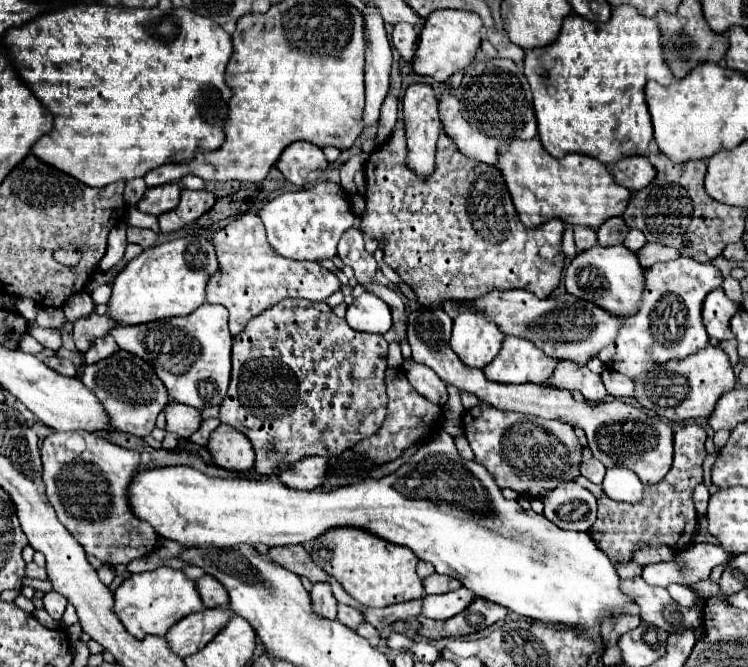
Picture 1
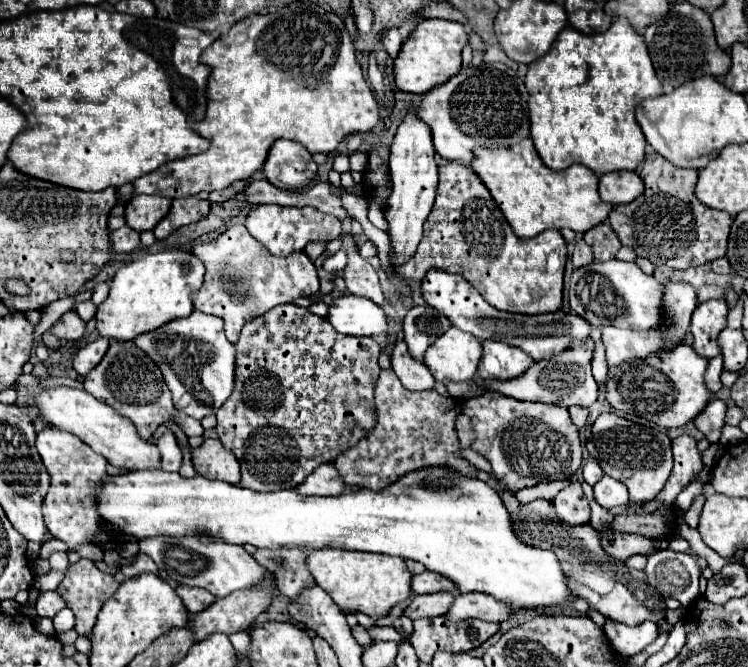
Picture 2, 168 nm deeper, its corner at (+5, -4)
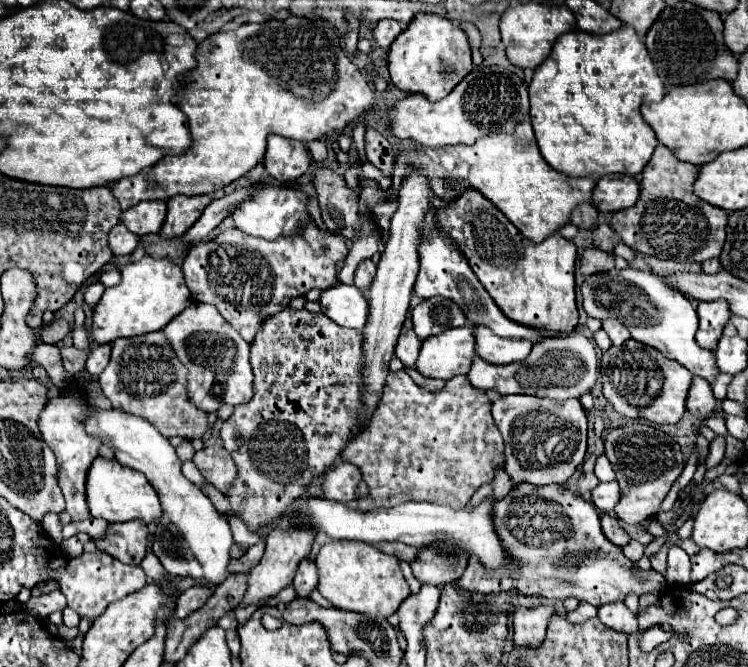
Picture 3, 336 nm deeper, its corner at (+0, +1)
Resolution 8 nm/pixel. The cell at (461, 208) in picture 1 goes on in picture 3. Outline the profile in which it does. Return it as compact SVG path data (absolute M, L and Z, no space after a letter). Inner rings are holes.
M469 190L447 208L437 210L443 230L469 260L479 282L487 288L499 310L517 324L549 332L547 336L569 336L577 326L575 304L575 244L559 234L543 242L527 240L489 200Z

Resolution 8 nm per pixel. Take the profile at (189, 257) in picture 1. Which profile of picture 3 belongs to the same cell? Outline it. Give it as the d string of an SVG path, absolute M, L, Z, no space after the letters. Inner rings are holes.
M143 256L135 264L123 266L123 282L107 288L97 306L93 308L91 340L95 344L111 344L117 338L131 338L147 332L163 330L177 314L181 314L191 304L189 288L183 284L181 266L169 260L155 260Z

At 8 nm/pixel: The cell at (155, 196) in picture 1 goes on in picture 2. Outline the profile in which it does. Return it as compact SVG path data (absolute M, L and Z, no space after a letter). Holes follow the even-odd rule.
M134 195L126 203L126 225L136 229L138 233L146 229L154 229L156 223L170 211L172 201L160 195Z

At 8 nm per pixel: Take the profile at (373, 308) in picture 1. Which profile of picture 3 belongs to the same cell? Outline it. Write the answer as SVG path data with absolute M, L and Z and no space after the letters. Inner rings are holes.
M337 284L329 290L323 290L319 304L321 312L343 328L353 328L361 332L367 322L367 298L355 286Z

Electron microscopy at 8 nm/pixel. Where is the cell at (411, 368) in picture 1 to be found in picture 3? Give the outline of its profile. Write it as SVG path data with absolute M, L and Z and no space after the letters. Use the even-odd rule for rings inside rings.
M403 330L395 348L397 358L403 362L403 366L415 368L415 360L419 356L419 348L421 348L421 340L417 338L415 330Z

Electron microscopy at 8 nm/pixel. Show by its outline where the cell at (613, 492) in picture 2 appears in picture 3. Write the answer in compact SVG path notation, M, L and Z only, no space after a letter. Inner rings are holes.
M613 480L613 482L601 482L595 490L591 490L591 502L601 512L613 510L615 504L619 502L619 496L621 496L621 492L619 492L617 480Z

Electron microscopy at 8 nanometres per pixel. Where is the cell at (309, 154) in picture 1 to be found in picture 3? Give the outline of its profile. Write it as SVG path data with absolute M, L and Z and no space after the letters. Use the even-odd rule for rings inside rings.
M269 134L263 164L269 176L273 176L277 182L289 182L305 174L305 170L311 166L311 158L303 142Z

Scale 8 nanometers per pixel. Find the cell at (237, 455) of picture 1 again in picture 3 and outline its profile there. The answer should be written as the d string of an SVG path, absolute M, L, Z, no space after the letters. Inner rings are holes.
M211 446L195 452L193 464L205 476L205 480L221 492L227 492L237 476L235 462L225 450L213 450Z

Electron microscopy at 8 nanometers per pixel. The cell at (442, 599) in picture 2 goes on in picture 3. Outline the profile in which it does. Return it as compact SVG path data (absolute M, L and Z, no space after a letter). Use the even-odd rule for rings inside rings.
M517 484L513 490L493 502L493 526L503 544L503 550L521 568L515 572L483 572L477 558L469 558L469 566L457 580L457 586L469 592L503 592L517 590L527 596L545 598L577 598L593 606L621 602L629 592L637 596L645 592L663 594L665 578L651 570L641 570L635 562L625 558L619 546L611 544L599 524L597 508L579 494L561 484Z

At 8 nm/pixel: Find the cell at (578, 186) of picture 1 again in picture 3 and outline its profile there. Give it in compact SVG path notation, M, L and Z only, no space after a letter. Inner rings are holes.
M529 120L519 122L513 134L487 134L473 146L461 144L447 148L425 148L417 144L397 156L393 174L395 182L411 170L427 176L435 196L445 202L459 198L469 188L481 192L517 226L525 238L533 242L545 240L567 224L575 206L581 202L591 202L595 188L595 180L559 174L545 162Z

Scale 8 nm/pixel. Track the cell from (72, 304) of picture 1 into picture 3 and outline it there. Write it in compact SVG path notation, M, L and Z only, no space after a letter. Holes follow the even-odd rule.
M91 282L85 290L85 302L89 306L95 306L99 302L99 298L103 296L103 292L105 292L105 286L101 282Z

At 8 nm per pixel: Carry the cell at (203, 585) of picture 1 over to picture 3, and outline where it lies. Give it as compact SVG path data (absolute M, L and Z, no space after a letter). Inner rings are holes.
M193 586L185 592L181 592L179 598L177 598L177 604L175 604L177 606L177 616L187 618L195 610L203 608L203 604L211 596L211 592L213 592L213 588L203 588L203 586Z

